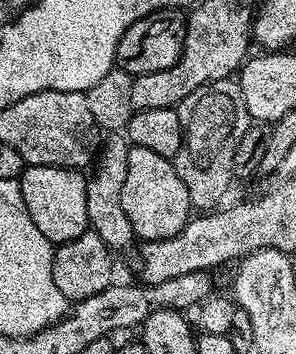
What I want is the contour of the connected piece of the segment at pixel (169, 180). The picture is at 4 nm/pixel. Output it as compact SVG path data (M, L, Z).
M134 145L128 148L120 204L135 237L146 242L166 240L180 234L194 210L190 192L186 192L186 184L182 184L173 159L158 156L158 152L150 152L150 148Z

